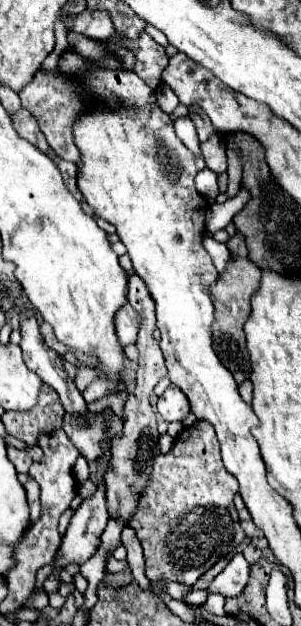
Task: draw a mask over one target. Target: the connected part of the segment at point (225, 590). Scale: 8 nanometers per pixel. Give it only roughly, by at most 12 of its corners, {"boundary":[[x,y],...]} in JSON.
{"boundary":[[235,554],[209,592],[239,596],[247,584],[249,564]]}

